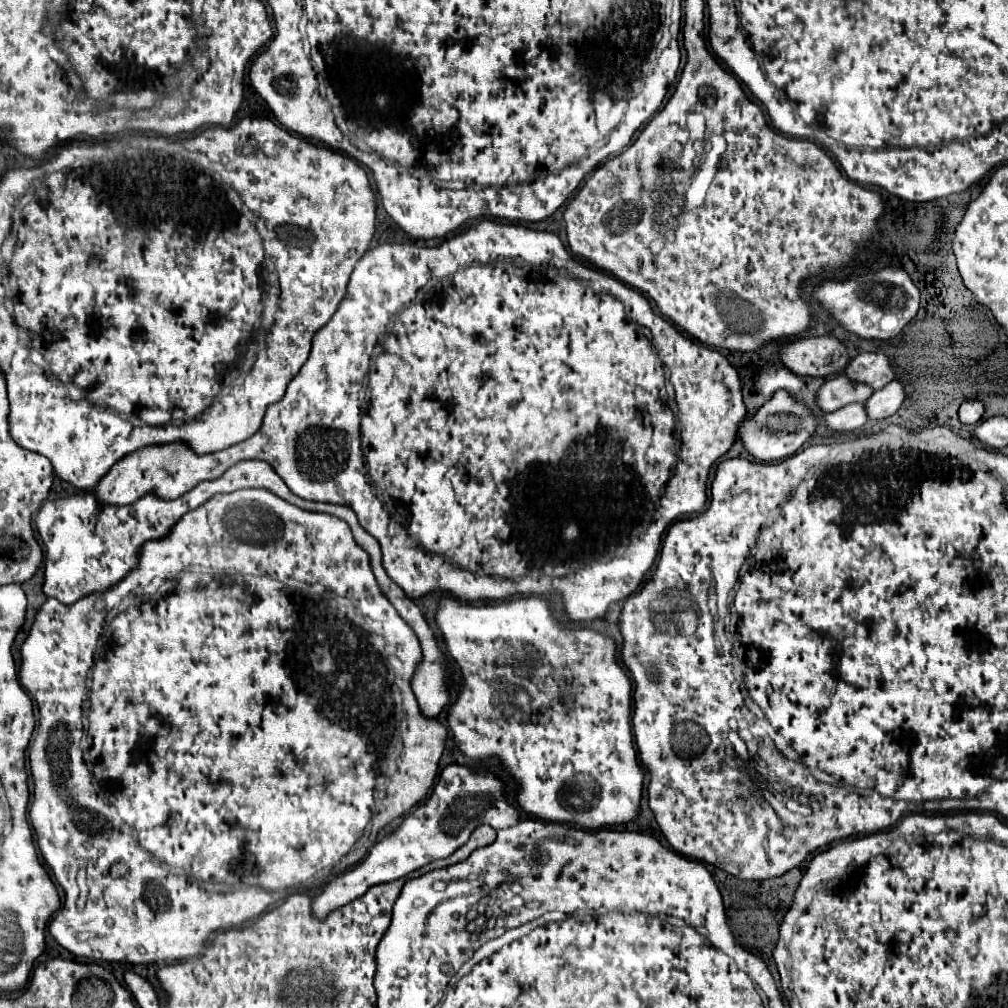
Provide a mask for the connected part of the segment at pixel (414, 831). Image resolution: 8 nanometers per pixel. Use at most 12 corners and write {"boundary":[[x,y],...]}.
{"boundary":[[462,765],[336,875],[314,915],[450,857],[484,823],[518,823],[494,775]]}

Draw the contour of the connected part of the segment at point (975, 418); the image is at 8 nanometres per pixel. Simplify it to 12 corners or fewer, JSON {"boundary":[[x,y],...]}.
{"boundary":[[978,399],[960,405],[958,419],[974,425],[982,419],[984,405]]}

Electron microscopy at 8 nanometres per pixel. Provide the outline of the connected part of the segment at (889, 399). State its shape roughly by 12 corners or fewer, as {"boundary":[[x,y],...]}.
{"boundary":[[894,379],[864,403],[868,419],[894,415],[904,387]]}

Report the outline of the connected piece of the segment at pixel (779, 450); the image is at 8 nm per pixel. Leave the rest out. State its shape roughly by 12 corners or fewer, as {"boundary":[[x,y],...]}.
{"boundary":[[778,391],[738,427],[758,461],[794,455],[814,433],[812,411]]}

